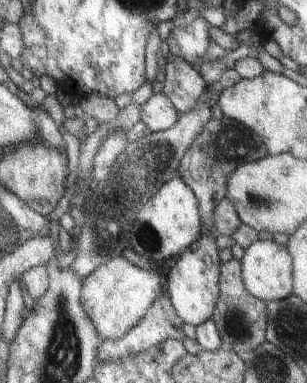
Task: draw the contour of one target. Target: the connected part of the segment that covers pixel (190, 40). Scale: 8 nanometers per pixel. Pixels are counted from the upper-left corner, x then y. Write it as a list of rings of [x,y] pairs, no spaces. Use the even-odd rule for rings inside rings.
[[[203,17],[196,18],[186,28],[176,27],[172,30],[172,38],[180,47],[180,57],[184,58],[190,65],[199,62],[205,55],[206,48],[210,42],[210,23]]]

